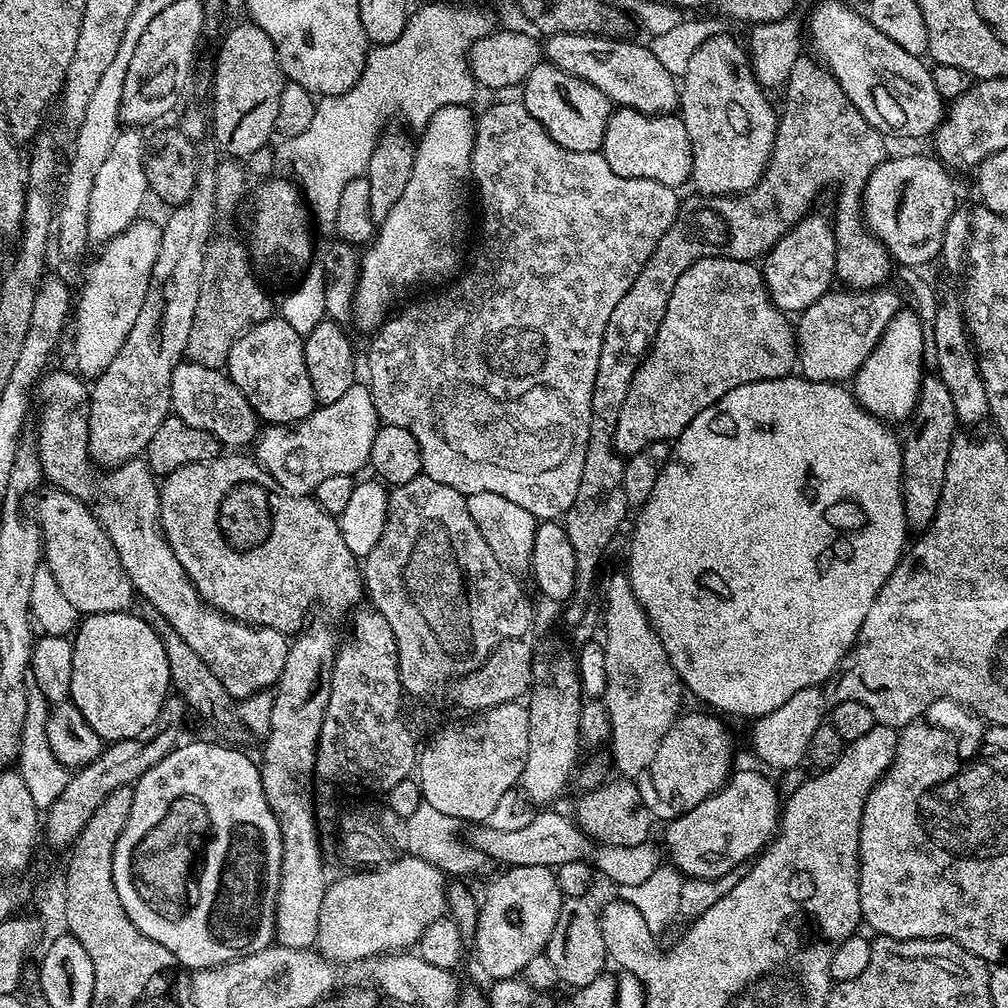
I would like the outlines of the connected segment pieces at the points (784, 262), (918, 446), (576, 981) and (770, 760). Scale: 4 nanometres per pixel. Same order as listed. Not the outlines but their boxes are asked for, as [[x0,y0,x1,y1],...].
[[763,211,836,314],[902,375,958,530],[546,896,609,990],[752,687,826,768]]

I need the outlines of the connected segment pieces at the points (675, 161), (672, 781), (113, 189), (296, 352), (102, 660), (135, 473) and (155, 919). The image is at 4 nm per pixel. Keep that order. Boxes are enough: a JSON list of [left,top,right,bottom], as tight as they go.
[[602,107,692,190],[636,713,734,822],[87,126,150,246],[226,318,318,426],[70,612,172,742],[34,370,289,702],[114,740,282,970]]

